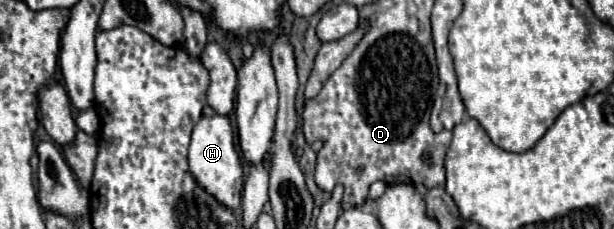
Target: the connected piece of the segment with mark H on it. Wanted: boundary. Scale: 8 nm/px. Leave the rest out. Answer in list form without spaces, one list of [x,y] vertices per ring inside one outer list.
[[[211,115],[201,117],[193,129],[191,145],[189,145],[189,169],[191,175],[211,193],[219,203],[235,209],[241,205],[241,191],[243,191],[243,165],[235,145],[233,127],[229,115]]]

